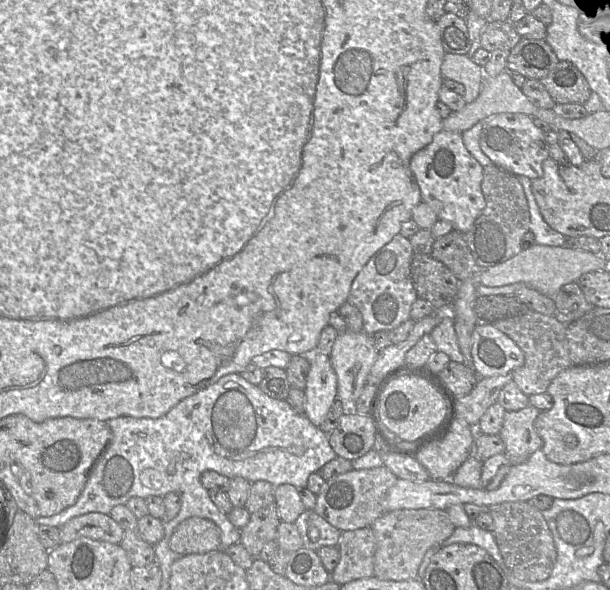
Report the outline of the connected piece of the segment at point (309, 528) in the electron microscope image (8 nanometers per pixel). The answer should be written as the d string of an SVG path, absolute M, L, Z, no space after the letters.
M306 509L294 524L301 535L303 548L314 551L325 546L337 546L342 534L314 510Z

